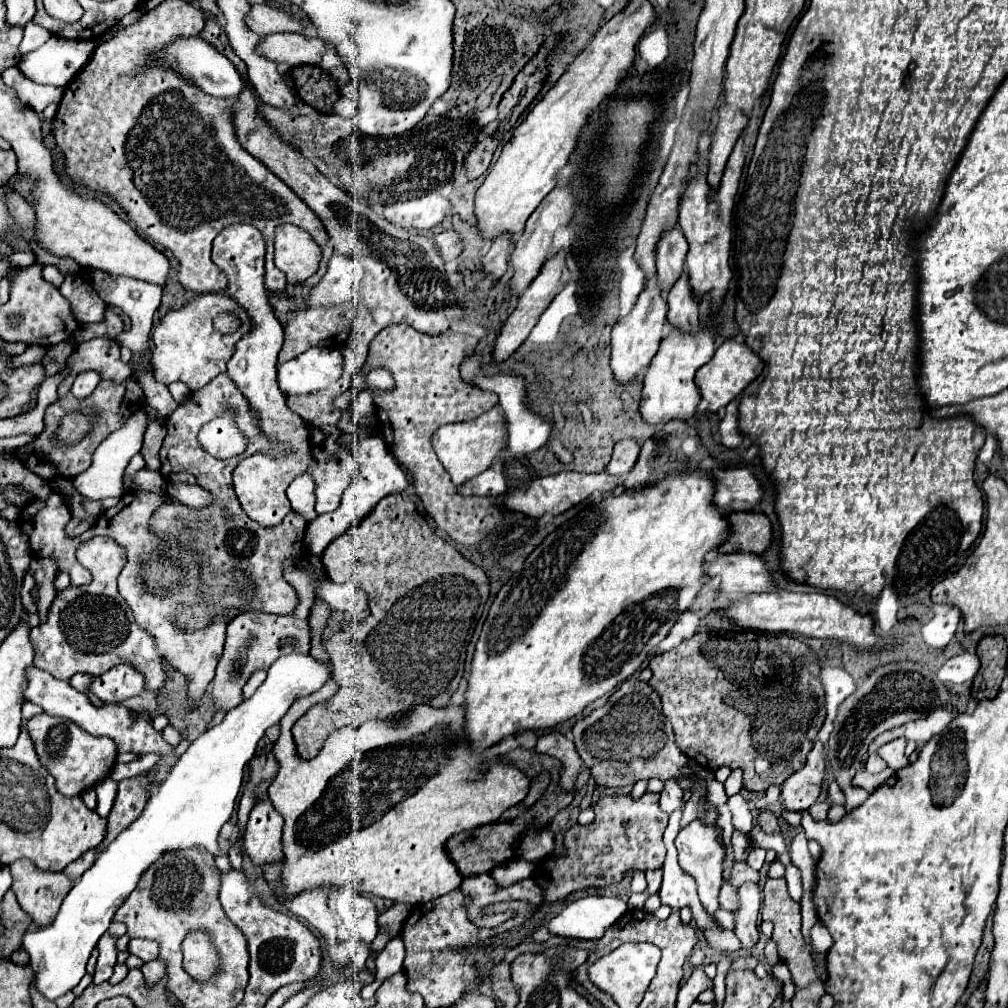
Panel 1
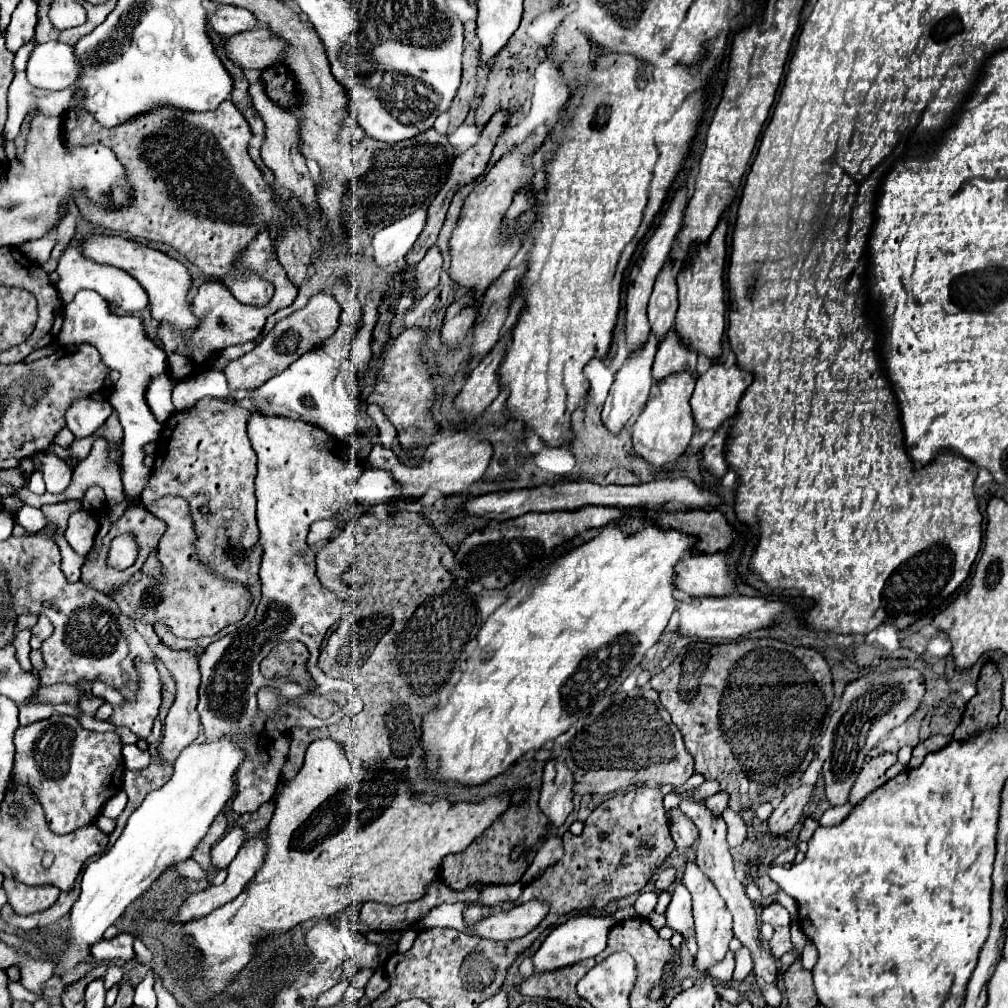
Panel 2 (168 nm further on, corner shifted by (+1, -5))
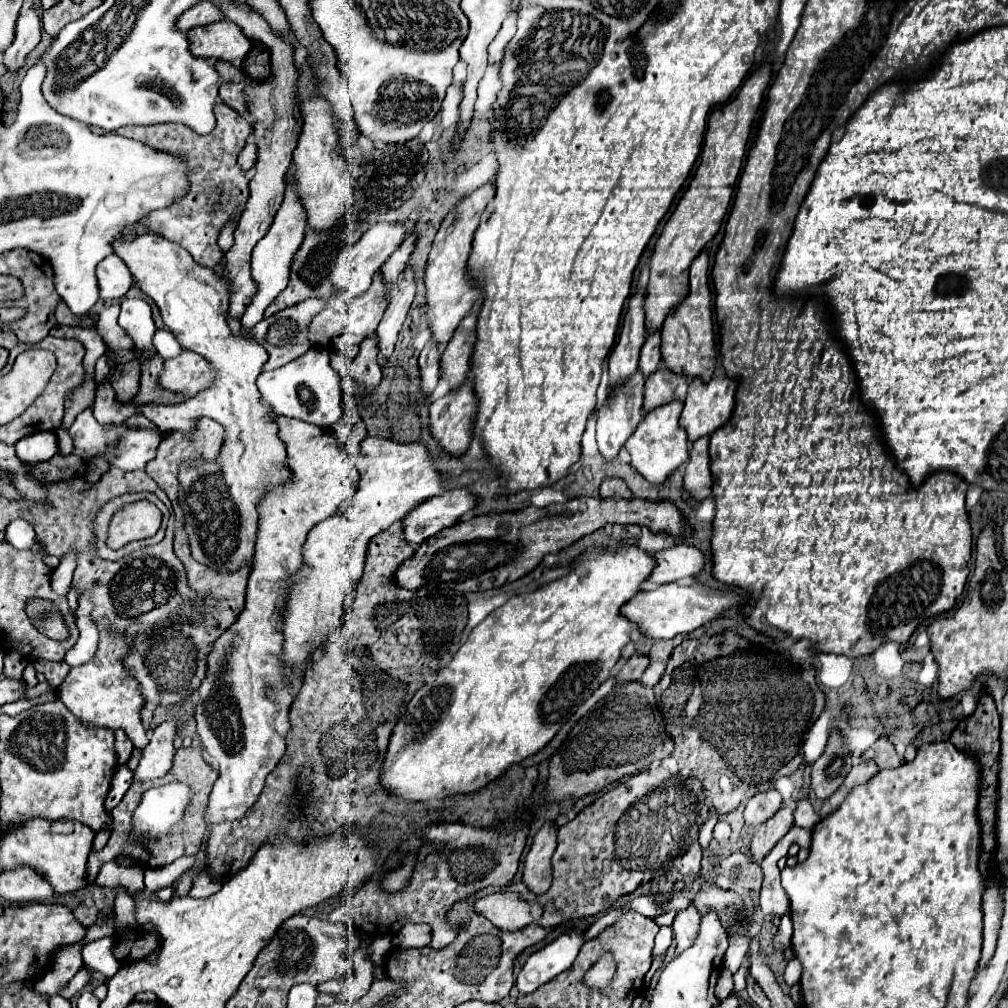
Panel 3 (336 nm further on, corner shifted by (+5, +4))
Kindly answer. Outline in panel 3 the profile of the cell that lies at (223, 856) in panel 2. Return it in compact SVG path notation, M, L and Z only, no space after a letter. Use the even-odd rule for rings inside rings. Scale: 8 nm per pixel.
M183 857L163 869L147 869L145 871L145 887L153 893L161 887L171 887L171 883L175 883L185 871L193 869L195 865L197 865L197 857Z

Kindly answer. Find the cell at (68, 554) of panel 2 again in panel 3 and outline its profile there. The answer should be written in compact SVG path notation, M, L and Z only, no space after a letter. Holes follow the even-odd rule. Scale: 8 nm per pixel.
M61 425L55 429L55 435L57 435L57 445L59 445L59 451L61 453L71 453L73 447L71 447L71 437L67 433L67 429L63 429Z

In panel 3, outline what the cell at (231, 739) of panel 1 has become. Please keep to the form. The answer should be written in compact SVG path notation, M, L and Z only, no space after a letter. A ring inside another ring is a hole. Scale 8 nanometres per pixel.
M179 781L149 789L135 811L135 829L149 835L165 833L167 829L171 829L173 823L183 817L189 797L191 787Z

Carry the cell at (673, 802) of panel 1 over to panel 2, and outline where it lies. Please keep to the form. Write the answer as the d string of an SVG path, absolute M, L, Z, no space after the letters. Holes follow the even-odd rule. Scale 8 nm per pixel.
M679 808L667 810L667 818L669 818L669 830L675 844L679 848L689 848L691 840L695 840L695 824Z

